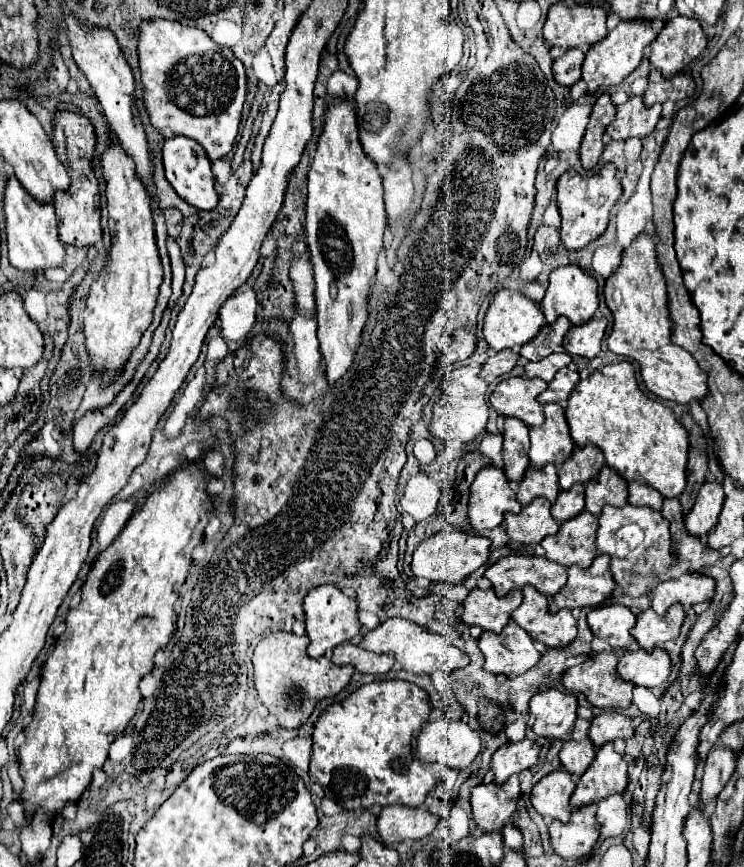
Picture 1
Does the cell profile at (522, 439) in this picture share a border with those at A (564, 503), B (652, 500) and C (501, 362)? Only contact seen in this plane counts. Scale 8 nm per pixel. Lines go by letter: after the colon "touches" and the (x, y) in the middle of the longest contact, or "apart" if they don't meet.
A: apart
B: apart
C: apart

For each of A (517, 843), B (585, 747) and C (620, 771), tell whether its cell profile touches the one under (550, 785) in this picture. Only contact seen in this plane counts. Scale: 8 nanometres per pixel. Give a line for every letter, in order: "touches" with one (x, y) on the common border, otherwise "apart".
A: apart
B: touches (568, 771)
C: touches (572, 793)

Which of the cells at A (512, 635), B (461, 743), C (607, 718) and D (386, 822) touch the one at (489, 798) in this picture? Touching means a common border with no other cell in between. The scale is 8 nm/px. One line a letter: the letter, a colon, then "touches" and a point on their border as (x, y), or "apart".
A: apart
B: apart
C: apart
D: apart

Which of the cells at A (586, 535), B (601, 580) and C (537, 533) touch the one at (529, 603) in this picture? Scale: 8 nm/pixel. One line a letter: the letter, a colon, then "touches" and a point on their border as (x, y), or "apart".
A: apart
B: touches (556, 611)
C: apart

